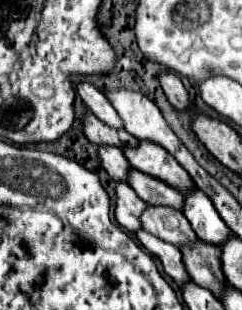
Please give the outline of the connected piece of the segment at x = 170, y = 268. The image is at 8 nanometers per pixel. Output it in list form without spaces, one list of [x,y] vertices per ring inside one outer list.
[[[140,229],[136,233],[136,237],[150,255],[154,255],[154,257],[158,257],[162,261],[164,273],[170,275],[178,285],[184,285],[184,281],[190,281],[190,275],[188,275],[188,271],[186,271],[186,267],[182,263],[182,253],[180,253],[178,247],[174,247],[174,245],[146,233],[144,229]]]

